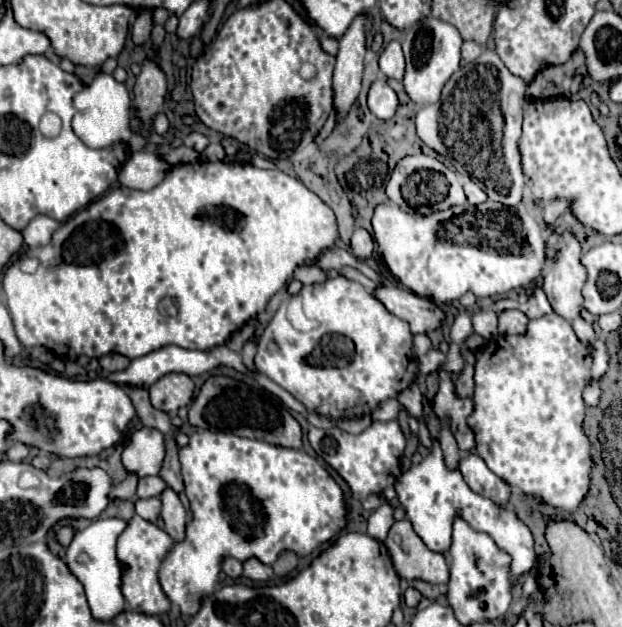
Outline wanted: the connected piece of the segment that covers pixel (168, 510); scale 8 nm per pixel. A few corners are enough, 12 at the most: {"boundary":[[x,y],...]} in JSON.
{"boundary":[[165,488],[159,494],[165,532],[181,542],[187,510],[177,492]]}

